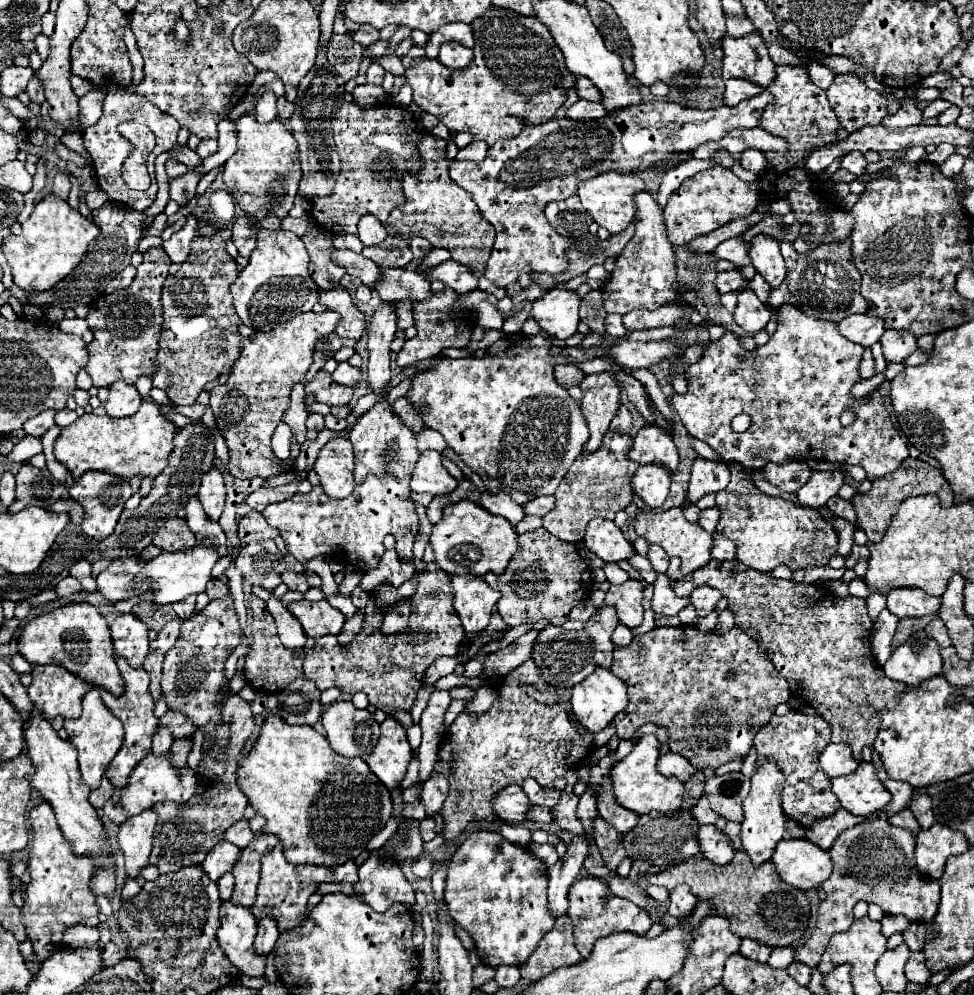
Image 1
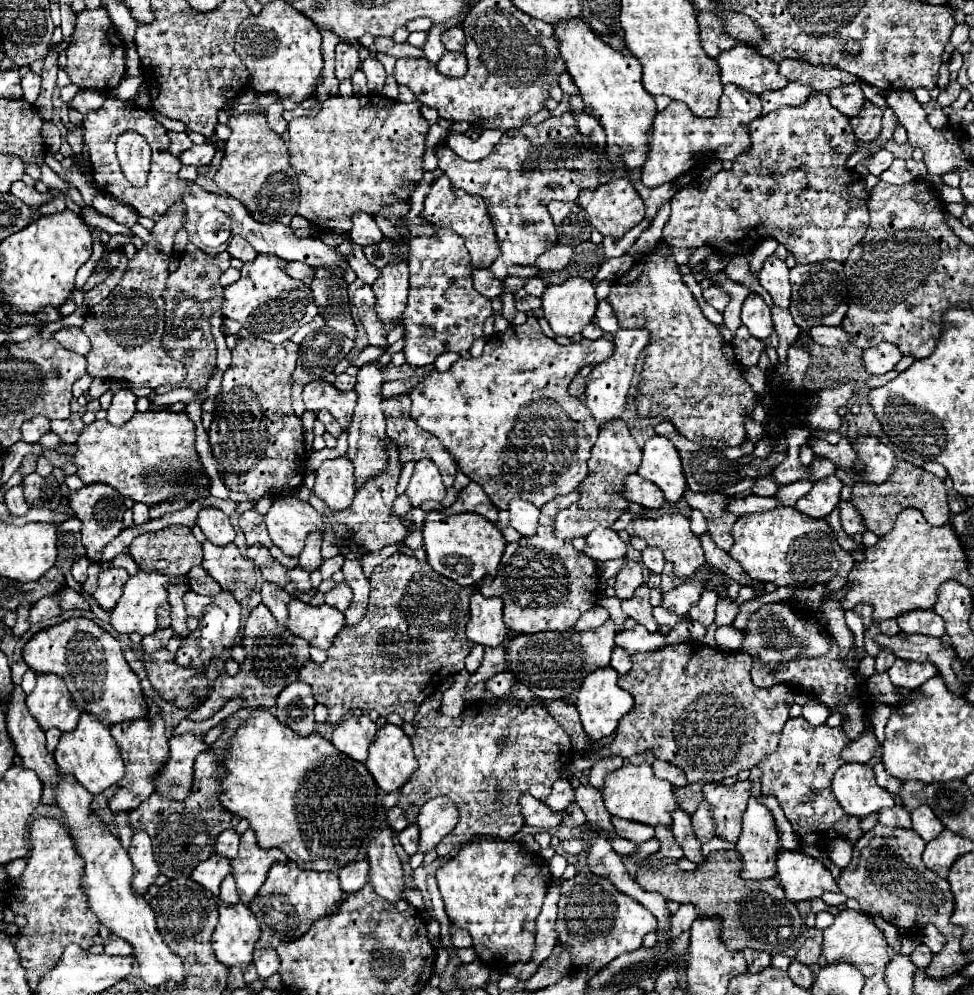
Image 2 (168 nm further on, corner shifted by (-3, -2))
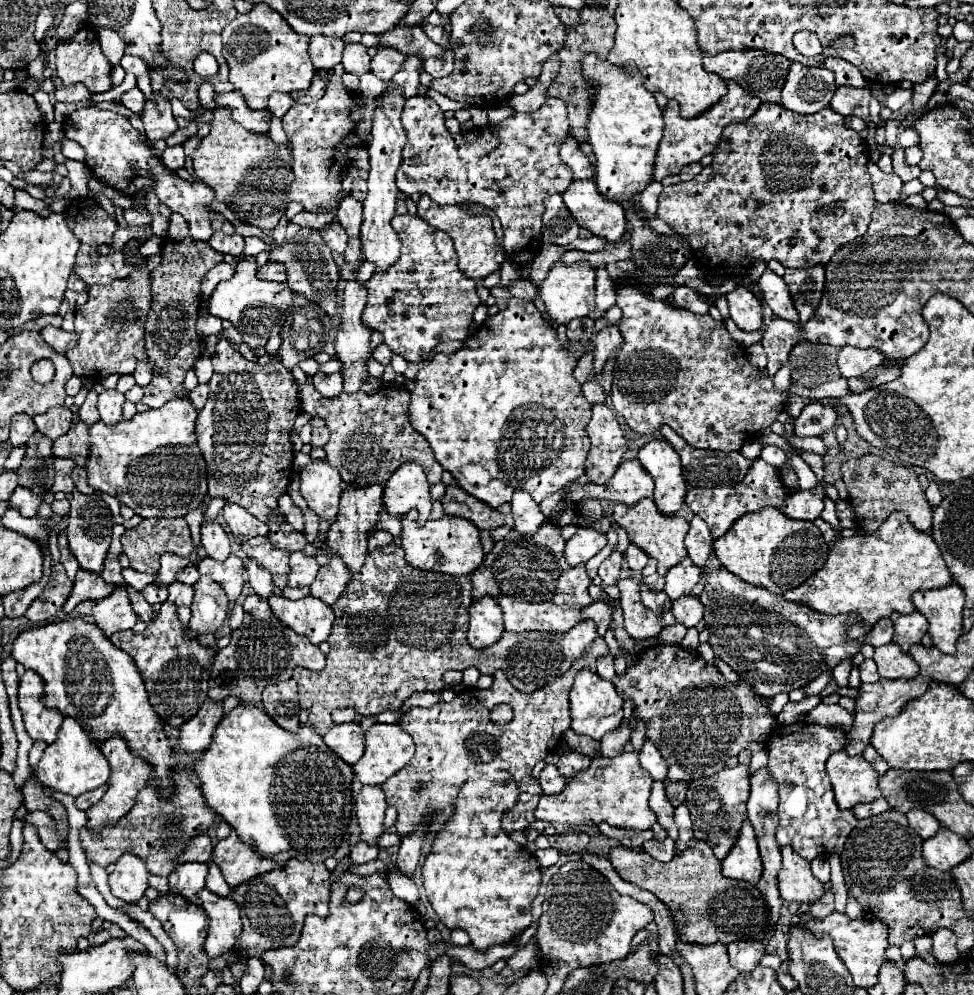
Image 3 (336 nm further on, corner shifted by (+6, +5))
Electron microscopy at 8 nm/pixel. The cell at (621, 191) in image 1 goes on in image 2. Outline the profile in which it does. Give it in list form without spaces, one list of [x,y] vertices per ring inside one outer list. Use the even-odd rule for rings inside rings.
[[[620,177],[612,179],[604,185],[598,185],[596,189],[582,189],[578,197],[580,207],[590,215],[590,223],[602,233],[610,237],[624,237],[626,231],[630,231],[634,225],[638,225],[644,219],[644,201],[630,179]]]

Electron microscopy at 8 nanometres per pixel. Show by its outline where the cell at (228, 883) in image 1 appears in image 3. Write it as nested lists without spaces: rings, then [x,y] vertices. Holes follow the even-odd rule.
[[[211,864],[209,866],[209,874],[207,874],[207,880],[205,880],[205,888],[211,890],[213,894],[217,896],[229,896],[231,894],[231,888],[227,886],[221,870],[217,864]]]

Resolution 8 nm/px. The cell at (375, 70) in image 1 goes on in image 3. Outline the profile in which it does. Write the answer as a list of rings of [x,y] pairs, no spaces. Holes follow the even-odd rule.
[[[351,42],[345,44],[343,66],[347,72],[363,76],[369,72],[369,62],[371,62],[371,58],[369,58],[367,48],[363,44],[351,44]]]

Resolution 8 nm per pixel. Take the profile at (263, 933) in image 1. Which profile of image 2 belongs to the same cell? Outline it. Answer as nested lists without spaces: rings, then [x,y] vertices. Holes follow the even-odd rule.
[[[256,949],[254,951],[254,965],[258,969],[258,975],[260,979],[268,979],[270,975],[274,975],[278,971],[278,965],[280,965],[280,959],[278,959],[278,953],[274,949]]]

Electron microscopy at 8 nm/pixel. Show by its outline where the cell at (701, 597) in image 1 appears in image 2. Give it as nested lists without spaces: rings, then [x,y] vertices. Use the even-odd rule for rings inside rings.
[[[704,591],[698,605],[694,605],[694,609],[690,609],[690,619],[702,623],[704,627],[708,627],[714,621],[714,609],[718,603],[718,595],[714,595],[714,591]]]

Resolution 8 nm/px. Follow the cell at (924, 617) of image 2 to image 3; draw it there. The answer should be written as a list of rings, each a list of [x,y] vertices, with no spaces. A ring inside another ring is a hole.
[[[919,612],[913,614],[893,614],[891,616],[895,634],[893,634],[893,642],[897,642],[901,646],[903,652],[909,650],[909,646],[919,644],[921,638],[927,634],[927,624],[925,618]]]

